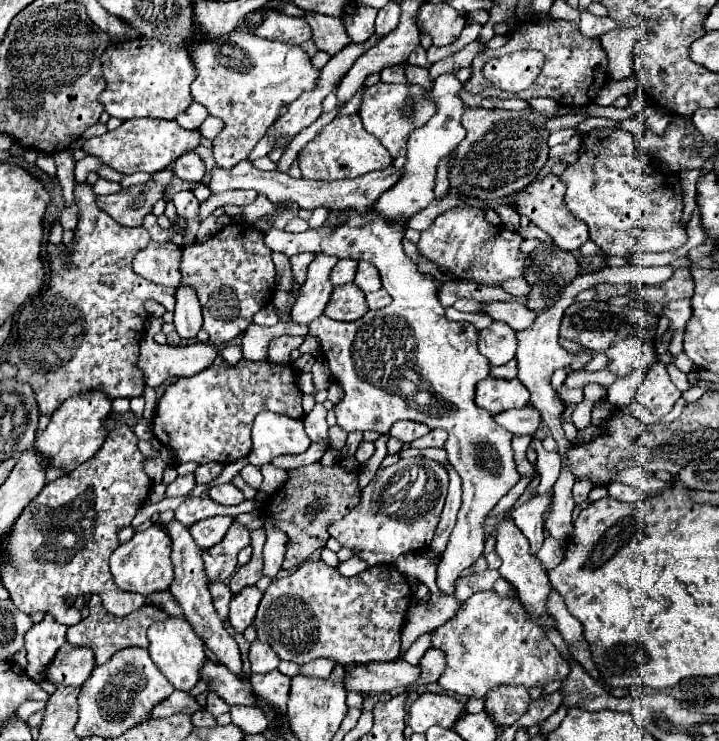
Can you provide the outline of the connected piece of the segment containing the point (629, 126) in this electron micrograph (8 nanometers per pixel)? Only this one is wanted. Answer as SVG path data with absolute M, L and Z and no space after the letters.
M629 118L624 121L618 122L616 128L624 129L626 131L632 132L635 137L636 146L640 146L644 140L644 130L641 124L633 118Z

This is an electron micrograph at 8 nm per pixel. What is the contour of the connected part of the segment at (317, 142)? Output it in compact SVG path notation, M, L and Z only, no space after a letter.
M356 114L340 116L334 122L330 122L328 126L324 126L324 130L320 130L318 136L304 146L302 158L300 158L302 178L310 178L310 180L356 178L364 172L384 170L388 166L392 166L392 156L372 134L368 134L364 130L360 118Z

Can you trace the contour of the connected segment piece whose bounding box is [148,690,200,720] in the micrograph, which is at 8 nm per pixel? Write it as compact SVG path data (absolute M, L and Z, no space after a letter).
M174 690L164 702L156 704L156 708L152 708L152 710L148 712L148 718L154 718L154 720L156 720L156 718L168 718L168 716L178 714L178 712L182 712L182 714L192 714L192 712L196 712L196 710L200 710L196 698L192 698L190 694L186 694L186 692L182 692L182 690Z

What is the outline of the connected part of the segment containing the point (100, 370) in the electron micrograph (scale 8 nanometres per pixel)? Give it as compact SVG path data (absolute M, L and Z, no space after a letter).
M76 182L76 200L80 208L78 228L74 232L76 248L74 252L66 252L66 248L56 248L48 244L50 284L44 286L42 296L36 296L20 310L18 338L8 356L8 362L18 368L16 378L32 386L40 414L46 416L50 416L66 398L90 390L100 390L108 398L140 396L144 388L144 378L134 364L138 360L138 346L144 336L144 322L148 318L144 302L158 300L166 310L174 310L174 288L164 288L148 282L132 270L132 258L150 242L148 230L120 226L96 206L96 198L98 196L94 194L92 184Z

